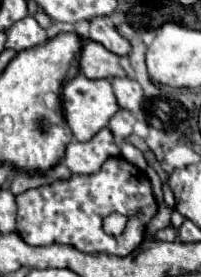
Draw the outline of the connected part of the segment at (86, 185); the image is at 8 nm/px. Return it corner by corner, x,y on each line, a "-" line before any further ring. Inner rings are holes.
111,157
103,163
103,167
93,173
93,175
73,175
67,181
57,181
53,185
47,187
37,187
37,189
29,189
25,193
21,193
17,197
17,233
21,235
21,239
27,245
71,245
75,249
79,249
81,253
87,255
99,255
99,253
107,253
107,255
115,255
115,257
125,257
129,253
133,253
145,239
145,229
147,223
157,215
157,203
153,199
151,193
151,185
149,185
149,177
145,175
145,171
137,169
135,165
131,165
129,161
125,161
123,157
-
111,213
121,213
127,215
127,227
121,235
113,237
107,235
103,231
103,219

